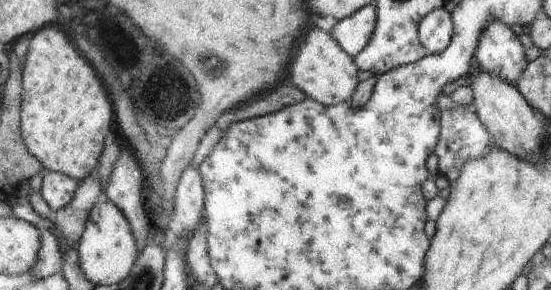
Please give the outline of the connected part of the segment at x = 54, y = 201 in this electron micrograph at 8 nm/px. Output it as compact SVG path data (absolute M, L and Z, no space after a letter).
M49 172L43 177L40 194L46 204L55 212L69 205L79 184L76 179L68 175Z

